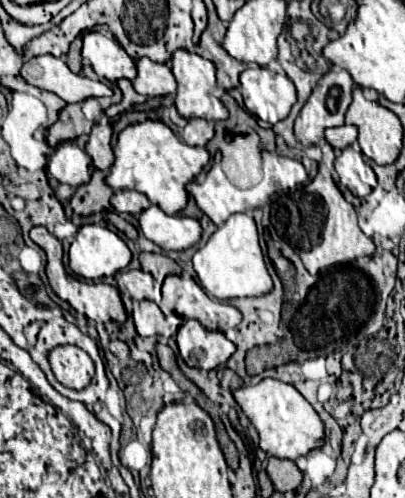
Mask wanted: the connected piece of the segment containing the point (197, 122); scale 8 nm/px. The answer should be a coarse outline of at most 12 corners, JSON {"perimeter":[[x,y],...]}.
{"perimeter":[[189,119],[181,137],[187,145],[205,147],[213,127]]}

